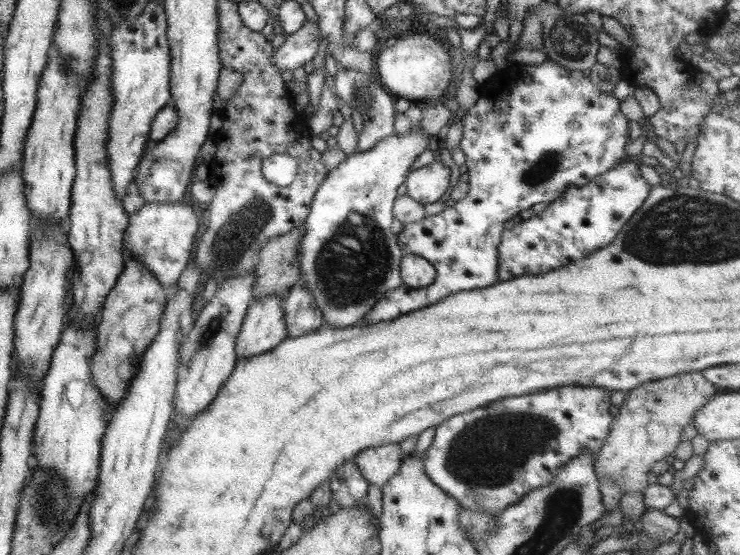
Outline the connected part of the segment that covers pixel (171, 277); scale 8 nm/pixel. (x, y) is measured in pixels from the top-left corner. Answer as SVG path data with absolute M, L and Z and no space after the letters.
M147 202L128 218L123 237L126 258L137 258L161 286L176 284L191 256L193 236L197 232L197 219L191 206L184 202Z

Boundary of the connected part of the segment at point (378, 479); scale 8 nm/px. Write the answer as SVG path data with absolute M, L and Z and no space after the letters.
M387 443L363 450L354 457L353 462L368 484L375 484L380 488L400 470L401 454L399 444Z

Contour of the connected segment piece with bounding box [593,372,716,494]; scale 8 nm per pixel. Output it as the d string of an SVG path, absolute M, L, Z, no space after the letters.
M700 372L647 381L627 391L623 404L613 410L614 422L593 461L595 476L613 481L621 494L642 492L648 484L646 474L651 466L673 453L683 428L693 421L697 410L714 395L716 388Z

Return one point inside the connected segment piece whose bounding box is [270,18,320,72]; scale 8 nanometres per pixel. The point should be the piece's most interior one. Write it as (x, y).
(298, 48)

